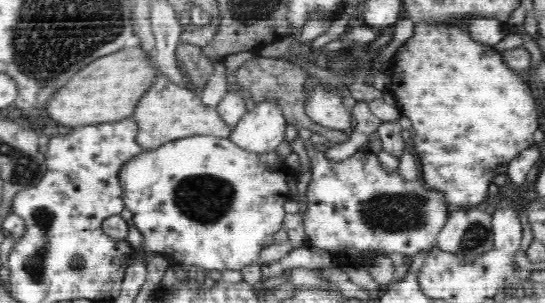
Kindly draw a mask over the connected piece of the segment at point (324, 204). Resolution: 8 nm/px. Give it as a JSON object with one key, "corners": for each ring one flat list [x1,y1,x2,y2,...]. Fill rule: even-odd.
{"corners":[[308,141,304,143,310,158,311,180,305,193,306,212,303,213,305,245,313,245,330,251,340,268,344,265,365,266,376,256,389,256,401,253,412,261,416,254,435,248,439,231,449,218,445,208,444,196,420,185,417,179,406,181,396,171,389,173,378,162,378,156,371,151,358,150,351,157,335,162,329,160,324,152,315,150]]}

